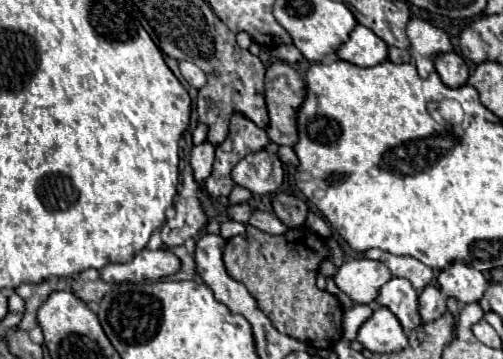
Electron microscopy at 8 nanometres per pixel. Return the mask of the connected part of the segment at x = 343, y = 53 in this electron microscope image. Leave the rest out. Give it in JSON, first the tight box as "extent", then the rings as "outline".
{"extent":[336,26,388,66],"outline":[[[356,26],[350,32],[350,38],[336,48],[336,58],[356,64],[356,66],[376,66],[386,60],[388,48],[386,44],[366,26]]]}

